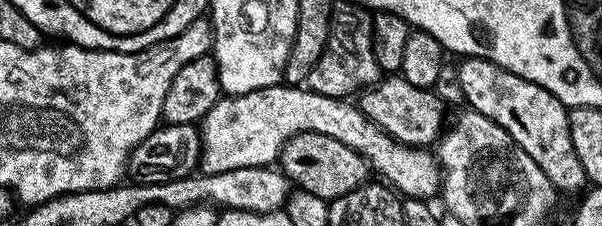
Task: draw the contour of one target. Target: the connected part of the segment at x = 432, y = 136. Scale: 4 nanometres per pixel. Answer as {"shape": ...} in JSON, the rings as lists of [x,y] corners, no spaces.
{"shape":[[[391,73],[380,78],[374,87],[366,88],[358,96],[357,106],[369,121],[373,121],[373,125],[389,133],[389,137],[393,137],[397,143],[427,149],[442,136],[445,130],[443,103],[434,95],[435,93],[434,90],[425,87],[409,85],[409,81],[405,81],[402,75]]]}

